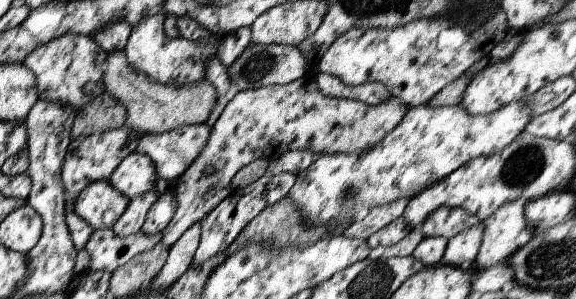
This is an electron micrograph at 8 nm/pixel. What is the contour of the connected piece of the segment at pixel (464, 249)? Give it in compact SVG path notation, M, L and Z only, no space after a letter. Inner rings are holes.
M482 222L460 231L449 240L440 264L453 265L463 270L474 269L479 248L483 243L485 225Z

